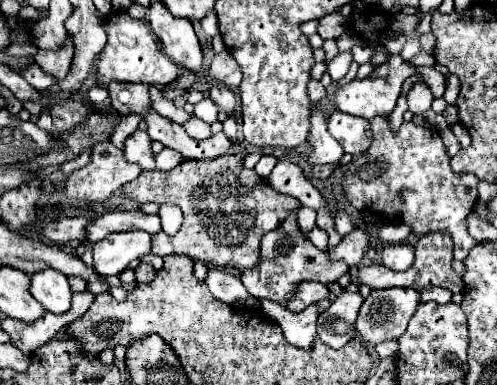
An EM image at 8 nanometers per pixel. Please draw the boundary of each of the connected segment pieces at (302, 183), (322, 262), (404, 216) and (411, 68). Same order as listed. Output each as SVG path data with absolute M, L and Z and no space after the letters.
M287 160L278 161L266 178L266 181L275 191L297 197L297 199L299 199L305 207L309 207L309 209L315 209L315 211L317 211L317 209L321 207L321 203L323 203L321 193L319 193L319 190L305 177L303 169Z
M293 213L291 217L287 217L287 221L283 221L279 229L263 237L263 261L259 261L255 269L247 269L247 273L241 273L241 283L251 297L259 301L269 299L279 305L285 305L287 301L291 301L291 297L295 297L301 283L317 281L323 285L331 285L337 283L337 279L347 271L347 265L331 265L331 261L327 261L327 253L315 249L315 245L311 245L311 241L301 235Z
M371 121L373 143L349 165L343 189L357 211L397 217L413 229L415 235L431 231L449 231L455 243L455 259L467 257L475 239L467 233L465 219L477 201L477 177L455 175L449 167L449 155L435 127L417 127L403 123L393 135L387 121Z
M391 55L391 63L387 65L381 65L379 69L375 69L367 79L361 79L361 81L351 81L347 83L345 87L337 89L337 95L335 95L335 107L343 113L349 113L349 115L357 115L357 117L363 117L363 119L373 119L373 117L383 117L387 119L391 115L391 111L395 109L397 105L397 99L401 97L401 91L403 91L403 83L413 77L417 71L415 65L407 63L401 59L401 55Z

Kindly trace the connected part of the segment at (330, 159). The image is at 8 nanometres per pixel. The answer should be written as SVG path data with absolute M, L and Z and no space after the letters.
M315 105L313 107L313 115L311 115L311 131L309 131L309 139L311 143L311 153L307 155L307 163L309 165L317 165L317 163L341 163L343 157L343 147L329 135L327 131L327 119L323 115L323 111Z

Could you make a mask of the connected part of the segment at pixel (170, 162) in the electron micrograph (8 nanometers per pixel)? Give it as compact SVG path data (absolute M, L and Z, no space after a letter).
M165 147L155 155L156 168L161 171L170 171L179 164L179 153Z

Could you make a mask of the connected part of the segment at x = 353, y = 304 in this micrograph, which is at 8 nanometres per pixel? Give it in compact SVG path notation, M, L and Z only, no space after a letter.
M343 293L339 295L329 309L325 309L317 319L317 337L333 347L341 349L347 341L355 337L355 319L363 297L359 293Z

